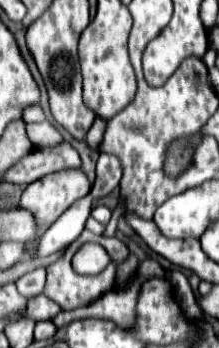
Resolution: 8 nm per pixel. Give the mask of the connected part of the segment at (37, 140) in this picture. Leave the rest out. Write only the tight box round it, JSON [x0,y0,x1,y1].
[27,121,63,147]

